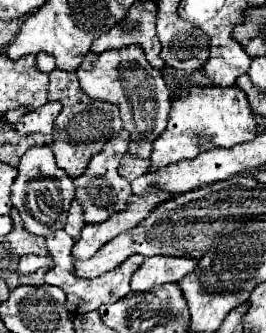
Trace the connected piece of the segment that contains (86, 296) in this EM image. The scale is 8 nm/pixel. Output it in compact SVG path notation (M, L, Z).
M129 256L129 258L127 258L125 262L121 262L121 266L117 266L115 270L111 270L111 272L99 276L99 278L91 278L91 280L79 278L79 276L75 276L75 274L69 272L69 270L57 270L57 268L53 268L53 270L49 270L49 272L45 274L45 284L53 284L53 286L59 286L61 290L65 290L65 294L67 294L65 308L67 308L71 314L75 314L75 316L77 316L77 314L87 314L87 312L91 312L91 310L97 310L97 308L103 306L103 304L113 304L113 302L121 300L123 296L127 296L127 294L131 292L129 280L131 280L133 272L141 266L143 260L145 260L143 256Z

